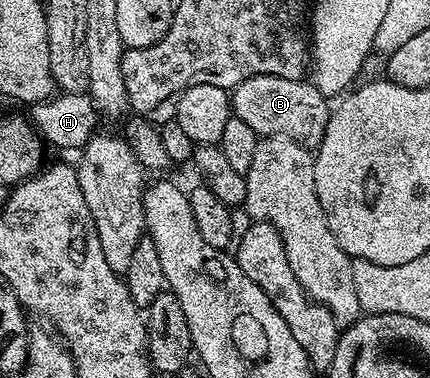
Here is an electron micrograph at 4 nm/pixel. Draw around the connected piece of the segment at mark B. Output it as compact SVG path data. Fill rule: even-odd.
M275 74L249 76L232 89L233 115L243 118L259 138L286 136L313 150L321 143L331 115L331 104L308 79L292 80Z

